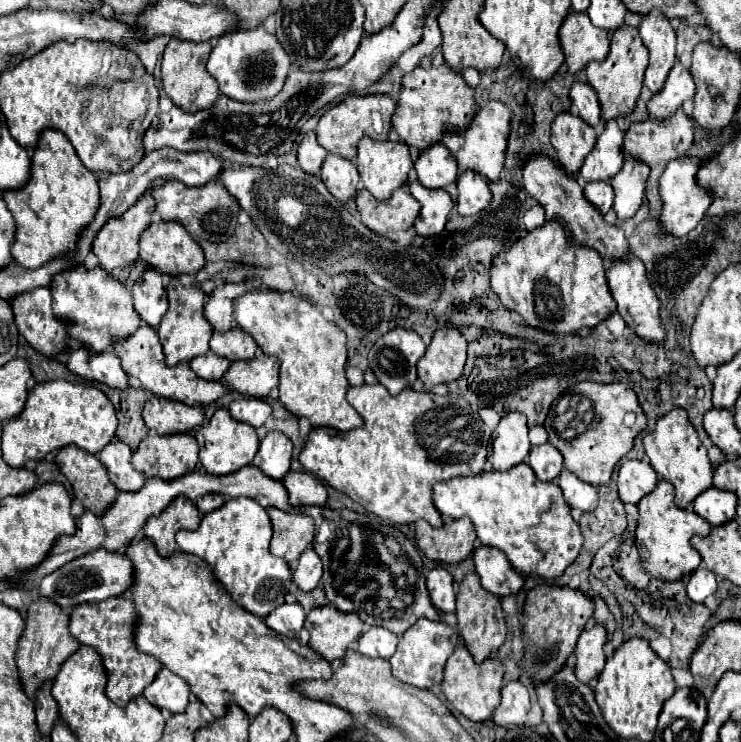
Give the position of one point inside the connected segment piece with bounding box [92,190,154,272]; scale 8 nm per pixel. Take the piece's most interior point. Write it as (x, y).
(116, 245)

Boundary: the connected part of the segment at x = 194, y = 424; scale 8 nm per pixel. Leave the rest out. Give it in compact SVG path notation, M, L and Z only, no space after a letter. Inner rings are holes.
M152 396L146 400L142 416L150 430L166 436L176 432L192 432L198 428L204 422L204 408Z

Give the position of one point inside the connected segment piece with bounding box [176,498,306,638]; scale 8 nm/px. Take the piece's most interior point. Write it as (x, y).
(235, 540)

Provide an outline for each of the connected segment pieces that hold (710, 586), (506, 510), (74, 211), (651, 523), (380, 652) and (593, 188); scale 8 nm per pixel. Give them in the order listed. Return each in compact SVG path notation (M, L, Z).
M698 568L690 576L690 580L686 584L686 590L688 590L688 596L694 602L704 602L708 596L716 594L716 590L718 590L716 574L714 572L708 572L708 568Z
M548 442L532 446L528 464L518 464L508 472L488 470L438 482L432 490L432 502L440 514L450 518L468 516L478 540L484 546L502 550L516 572L538 574L550 580L558 578L576 560L582 548L582 532L570 516L570 506L564 502L562 490L548 482L562 472L562 454Z
M44 130L32 154L30 180L20 190L2 194L8 210L16 220L14 240L10 244L12 258L26 270L40 268L48 260L76 248L76 240L84 224L88 224L100 204L98 180L92 170L80 164L76 150L68 138L56 130Z
M660 480L652 494L644 496L638 502L640 518L636 526L636 546L640 550L644 568L662 580L680 580L692 574L700 566L700 554L690 546L694 534L710 534L712 524L702 516L696 516L694 510L680 510L674 504L674 488L666 480Z
M368 628L360 640L356 640L356 650L368 658L390 658L396 652L398 636L386 628Z
M588 182L584 186L584 196L602 212L602 214L608 214L608 210L612 208L614 204L614 190L608 182Z

